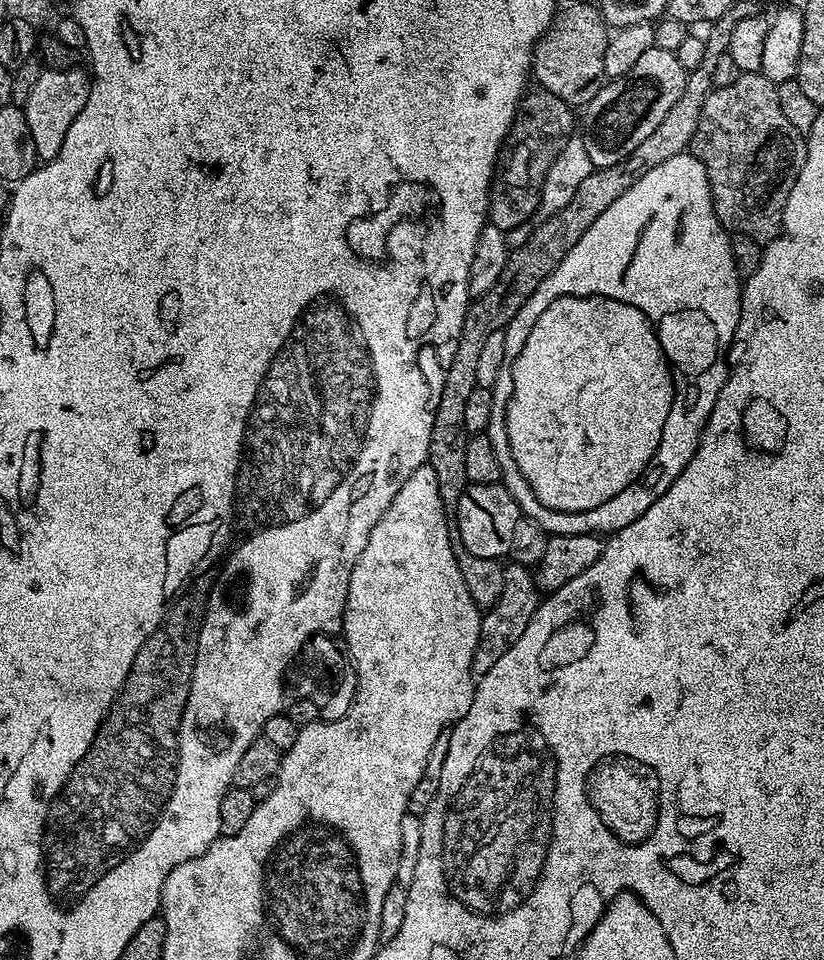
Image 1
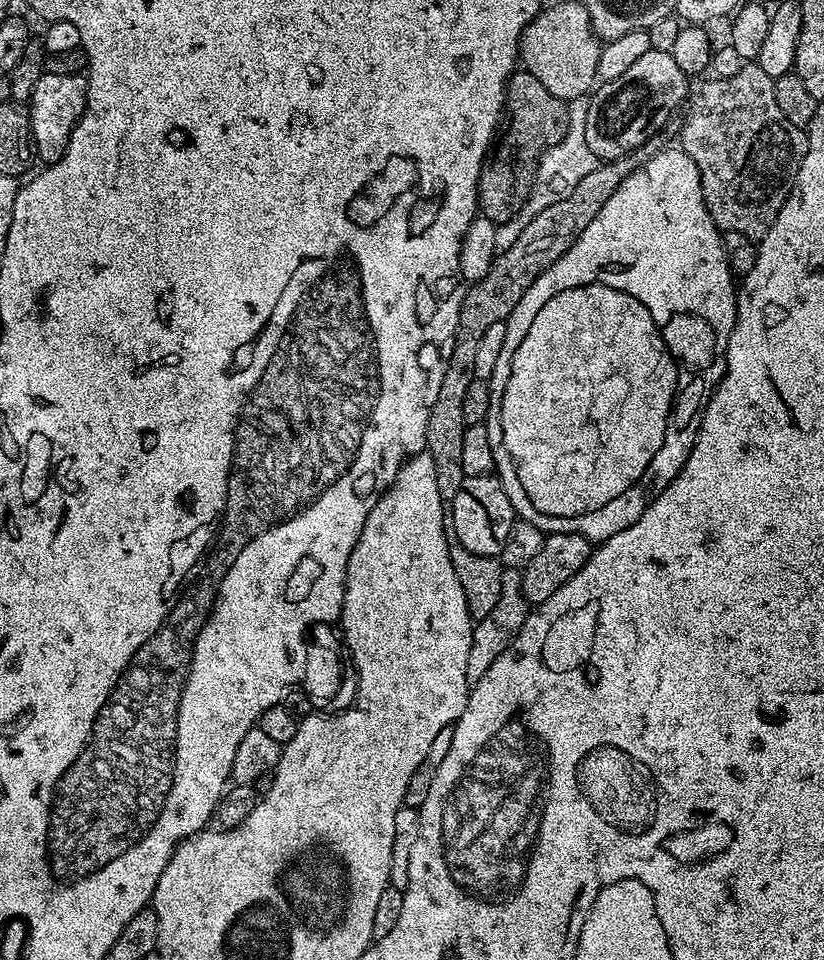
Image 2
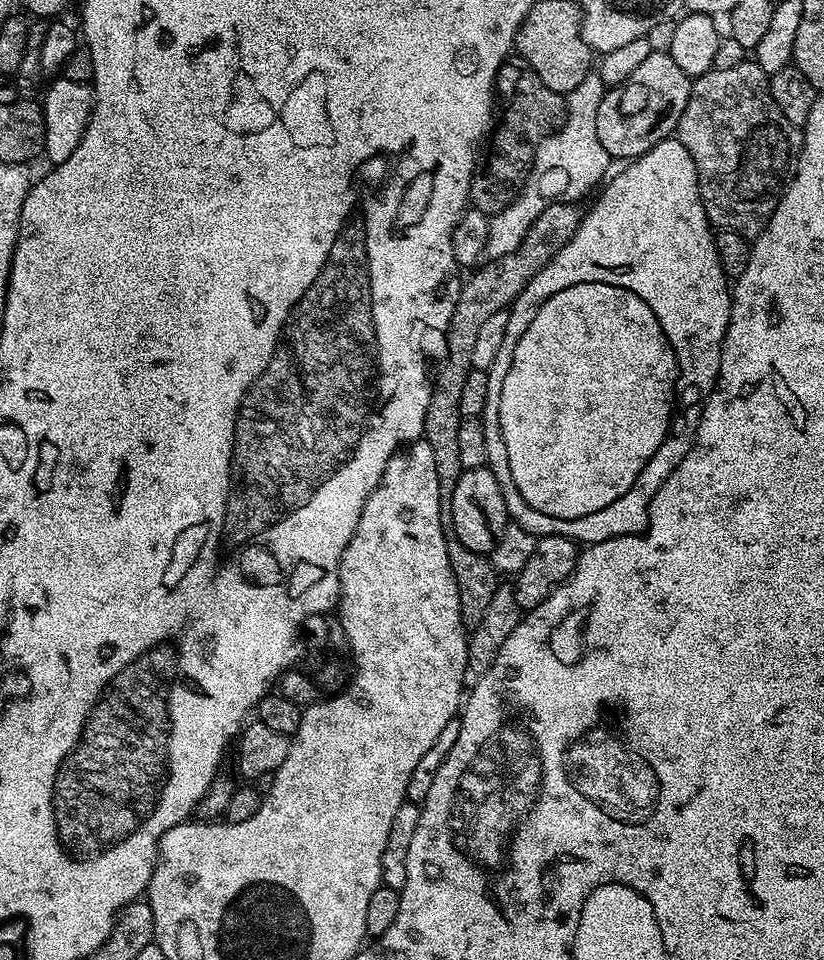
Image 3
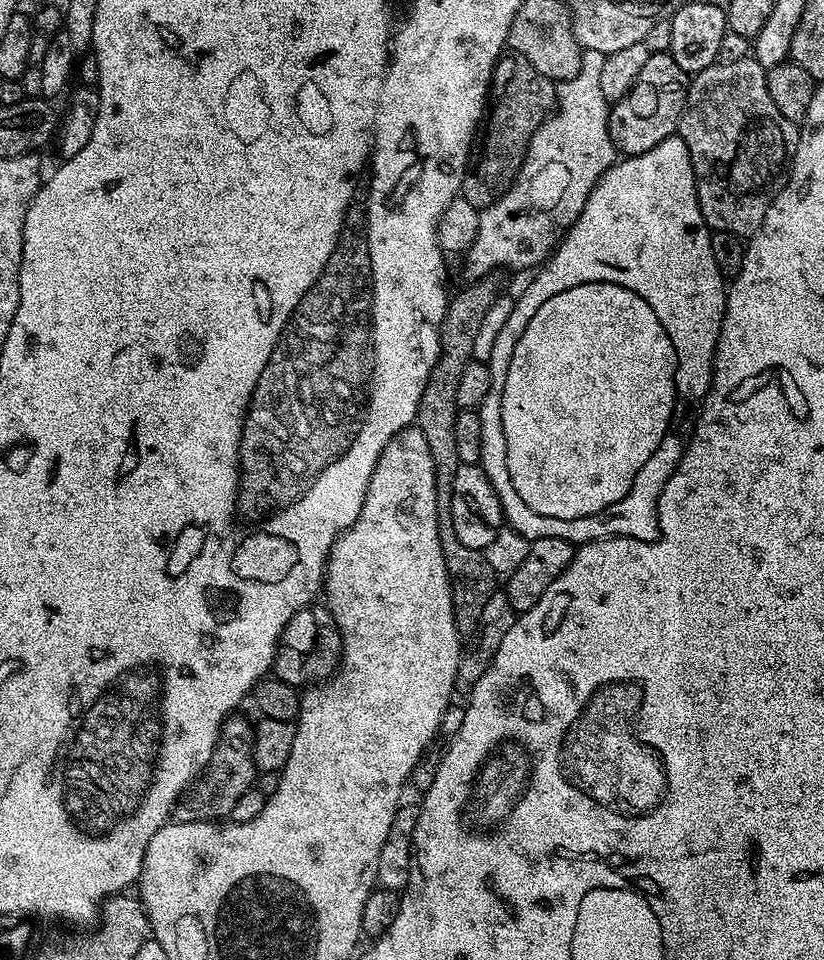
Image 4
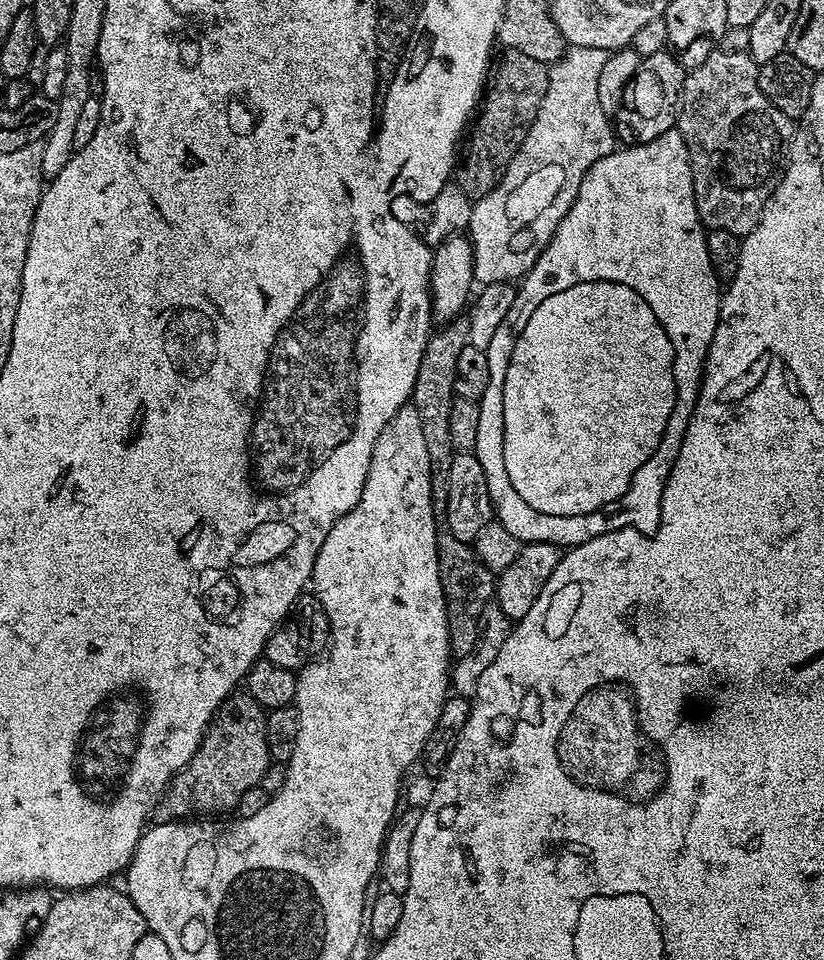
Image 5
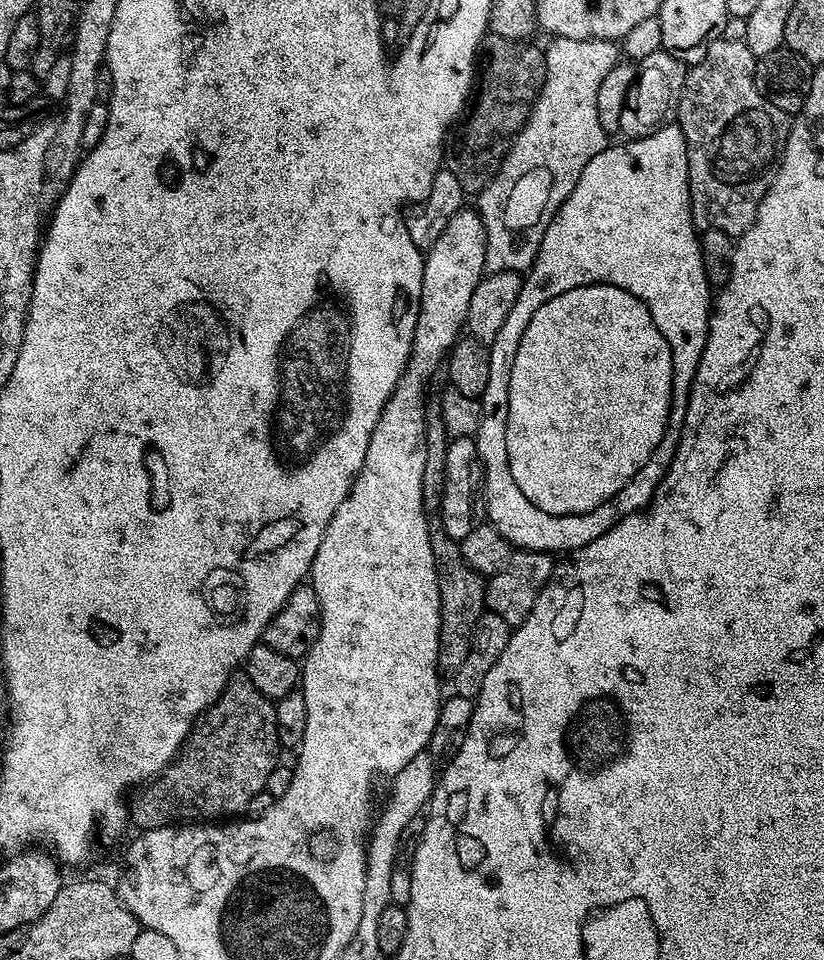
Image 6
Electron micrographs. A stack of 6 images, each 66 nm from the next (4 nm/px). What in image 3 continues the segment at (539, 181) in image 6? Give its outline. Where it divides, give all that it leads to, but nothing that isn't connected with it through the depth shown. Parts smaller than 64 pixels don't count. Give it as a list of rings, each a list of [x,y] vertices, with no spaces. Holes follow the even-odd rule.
[[[589,74],[582,78],[578,86],[574,86],[572,92],[567,93],[568,116],[563,126],[537,146],[532,169],[528,171],[528,181],[525,182],[524,189],[520,191],[516,201],[488,221],[488,241],[484,250],[489,257],[505,256],[513,252],[517,246],[524,243],[533,222],[548,207],[552,204],[583,201],[583,196],[592,187],[595,189],[609,175],[610,157],[606,150],[602,150],[596,130],[598,106],[605,91],[606,86],[600,81],[599,75]]]

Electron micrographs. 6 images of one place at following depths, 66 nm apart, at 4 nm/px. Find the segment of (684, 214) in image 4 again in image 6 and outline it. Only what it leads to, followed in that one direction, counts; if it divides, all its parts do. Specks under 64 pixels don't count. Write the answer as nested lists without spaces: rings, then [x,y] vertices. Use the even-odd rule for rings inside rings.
[[[669,122],[662,128],[649,131],[641,140],[628,140],[625,144],[609,143],[590,162],[586,162],[586,170],[578,178],[574,190],[562,202],[562,206],[554,214],[550,226],[546,226],[546,234],[542,234],[540,249],[536,261],[527,269],[520,285],[518,302],[514,302],[514,310],[506,314],[506,322],[502,322],[502,330],[498,330],[496,341],[490,346],[490,382],[486,382],[486,390],[480,400],[482,418],[480,429],[474,437],[476,448],[480,451],[480,461],[484,463],[484,498],[486,501],[486,520],[493,524],[506,538],[513,549],[526,552],[546,552],[571,554],[577,548],[594,542],[606,530],[610,530],[623,516],[630,516],[647,509],[652,497],[656,495],[656,487],[660,479],[668,472],[670,462],[676,453],[680,441],[680,431],[684,428],[688,395],[694,382],[694,374],[698,370],[698,362],[702,362],[702,350],[706,350],[708,337],[708,318],[714,307],[714,289],[706,278],[706,270],[702,266],[702,250],[698,229],[692,222],[690,206],[690,190],[688,189],[688,159],[686,158],[686,138],[682,134],[679,123]],[[591,284],[609,284],[618,286],[634,298],[638,298],[650,310],[650,318],[654,318],[654,326],[666,338],[672,355],[672,405],[668,411],[668,425],[664,431],[662,442],[654,446],[654,454],[646,458],[646,466],[634,474],[632,483],[628,484],[618,495],[610,497],[606,504],[590,510],[586,514],[546,514],[546,510],[538,510],[522,490],[518,490],[508,475],[508,455],[506,454],[506,418],[510,414],[510,366],[514,366],[514,354],[518,354],[518,342],[522,342],[522,334],[526,334],[526,326],[530,326],[530,318],[534,318],[534,310],[542,306],[542,302],[550,302],[550,298],[558,298],[558,294],[566,294],[566,290],[574,290],[578,286]]]

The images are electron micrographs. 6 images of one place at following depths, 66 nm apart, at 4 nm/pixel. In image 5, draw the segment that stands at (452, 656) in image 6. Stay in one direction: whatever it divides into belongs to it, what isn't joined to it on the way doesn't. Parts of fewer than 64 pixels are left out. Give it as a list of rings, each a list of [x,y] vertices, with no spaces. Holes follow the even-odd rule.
[[[464,318],[449,320],[444,328],[435,333],[428,341],[428,349],[424,352],[422,366],[418,370],[418,378],[414,382],[414,390],[410,401],[411,407],[418,410],[418,418],[422,418],[422,435],[426,442],[426,451],[430,453],[430,470],[432,471],[432,509],[434,522],[438,526],[448,522],[448,495],[450,494],[450,462],[454,455],[450,438],[450,406],[456,396],[454,390],[454,374],[458,366],[458,354],[469,347],[468,321]],[[447,530],[437,531],[438,570],[442,578],[442,590],[448,615],[448,646],[453,657],[459,658],[474,650],[478,638],[478,614],[493,599],[496,576],[476,557],[472,544],[463,544]]]

